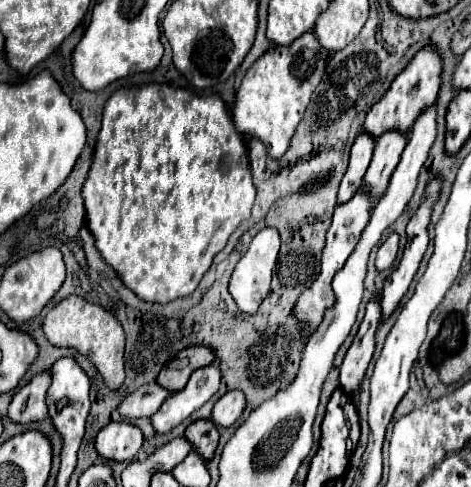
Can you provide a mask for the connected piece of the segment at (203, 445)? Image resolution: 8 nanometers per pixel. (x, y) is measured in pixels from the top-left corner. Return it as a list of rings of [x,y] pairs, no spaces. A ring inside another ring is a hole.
[[[199,419],[195,423],[191,423],[185,429],[185,439],[189,443],[193,443],[195,451],[203,457],[203,459],[211,459],[215,453],[215,447],[219,443],[219,431],[217,427],[209,421],[209,419]]]

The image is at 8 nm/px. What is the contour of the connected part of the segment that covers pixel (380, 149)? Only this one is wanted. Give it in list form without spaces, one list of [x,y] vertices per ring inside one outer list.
[[[387,131],[387,135],[381,135],[379,141],[375,141],[373,159],[363,179],[363,187],[375,203],[379,197],[383,197],[389,179],[395,167],[399,165],[399,155],[403,153],[405,145],[407,145],[407,137],[399,135],[399,131]]]

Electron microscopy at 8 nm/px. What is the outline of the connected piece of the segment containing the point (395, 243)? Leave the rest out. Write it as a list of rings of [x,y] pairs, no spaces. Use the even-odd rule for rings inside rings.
[[[391,233],[377,251],[377,269],[379,271],[389,269],[393,265],[393,261],[397,259],[397,251],[399,251],[399,235]]]

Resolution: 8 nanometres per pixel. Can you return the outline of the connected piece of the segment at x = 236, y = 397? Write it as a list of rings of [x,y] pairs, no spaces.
[[[241,391],[225,393],[211,411],[211,421],[217,427],[231,427],[245,409],[245,395]]]

